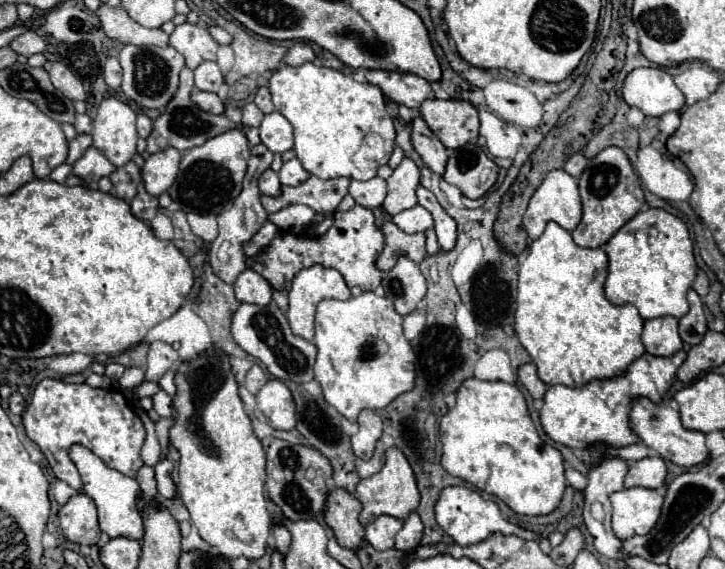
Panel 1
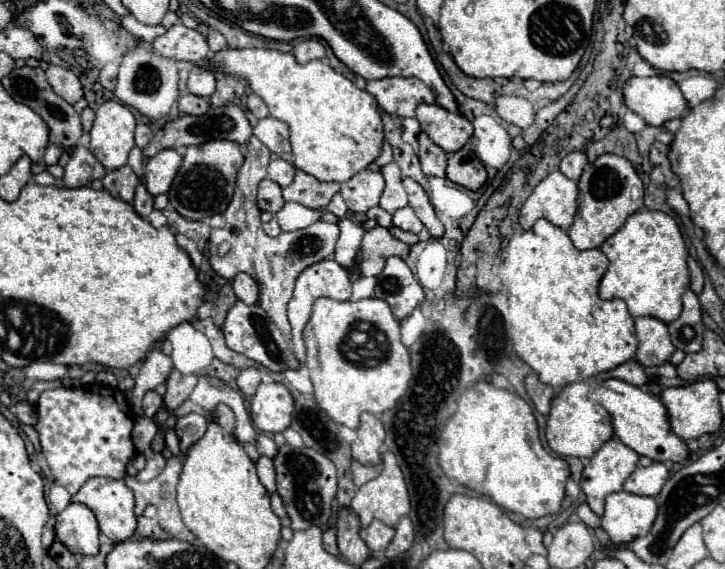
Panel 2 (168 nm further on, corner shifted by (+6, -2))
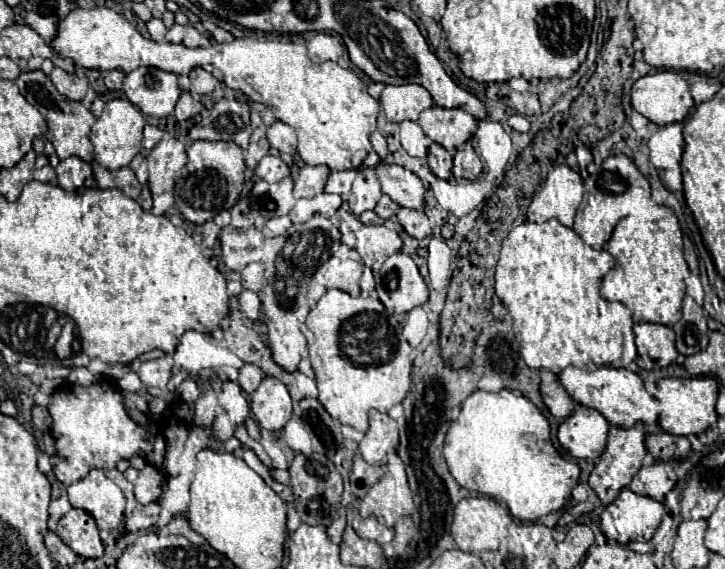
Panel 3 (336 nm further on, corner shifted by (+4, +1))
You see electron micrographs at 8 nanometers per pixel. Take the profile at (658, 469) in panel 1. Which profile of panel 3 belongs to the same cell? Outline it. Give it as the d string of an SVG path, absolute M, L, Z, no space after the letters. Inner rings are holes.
M653 463L649 467L643 467L631 483L631 491L637 495L651 497L655 501L665 501L665 495L675 487L677 475L671 469L669 463Z

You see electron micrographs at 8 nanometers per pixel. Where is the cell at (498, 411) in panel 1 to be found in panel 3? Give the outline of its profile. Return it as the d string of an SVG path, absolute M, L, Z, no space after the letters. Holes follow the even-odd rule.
M505 389L499 393L475 391L465 399L459 419L447 433L443 455L451 475L461 487L483 493L495 501L503 501L518 521L539 521L549 513L563 509L569 503L571 489L577 485L581 475L579 465L561 457L561 453L553 447L547 417L529 399Z

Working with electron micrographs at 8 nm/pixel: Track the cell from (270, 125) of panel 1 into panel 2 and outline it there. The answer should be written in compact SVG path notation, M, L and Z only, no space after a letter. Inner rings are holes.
M273 116L261 118L259 124L255 126L255 136L271 150L277 154L291 152L289 146L289 126Z

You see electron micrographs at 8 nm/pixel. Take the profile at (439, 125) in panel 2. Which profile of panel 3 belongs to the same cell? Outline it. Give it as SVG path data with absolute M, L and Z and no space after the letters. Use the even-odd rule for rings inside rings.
M431 107L421 113L417 123L433 143L447 151L461 147L473 137L477 129L475 117L471 117L463 109Z

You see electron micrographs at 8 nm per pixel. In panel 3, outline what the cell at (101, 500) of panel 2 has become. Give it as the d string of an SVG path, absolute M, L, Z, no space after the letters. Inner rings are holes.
M101 477L95 483L81 479L79 483L69 485L65 493L71 507L87 511L99 529L113 531L123 525L125 497L109 477Z

